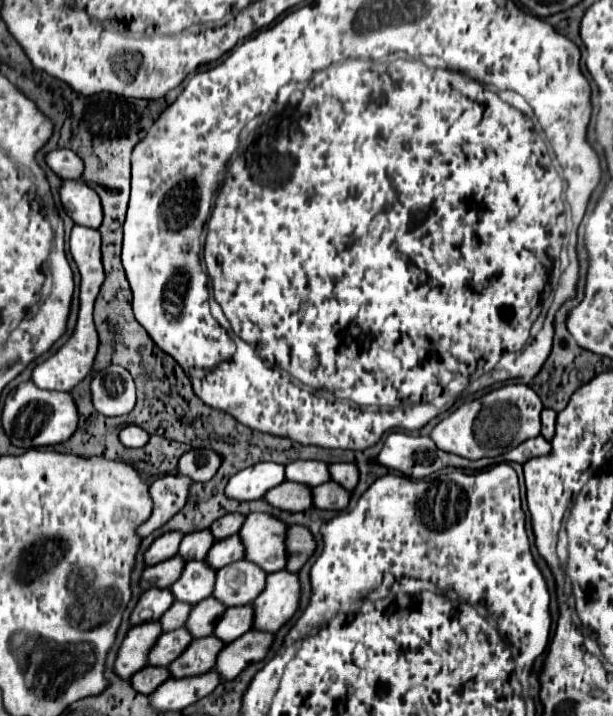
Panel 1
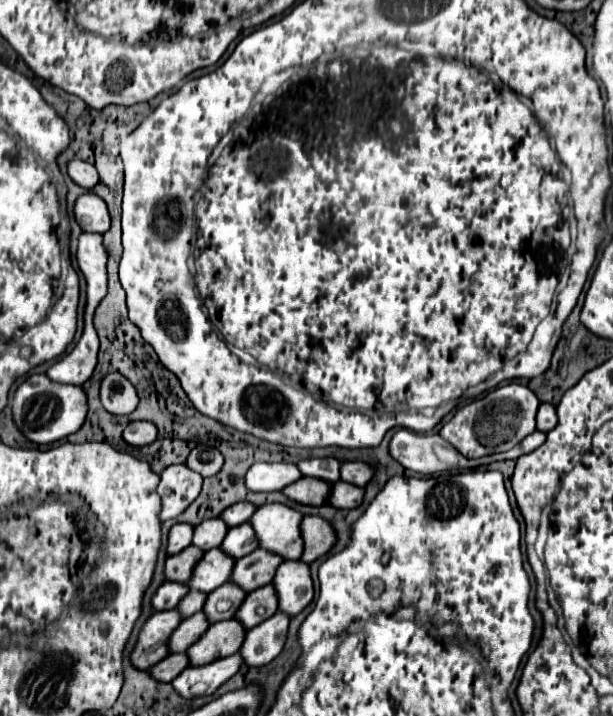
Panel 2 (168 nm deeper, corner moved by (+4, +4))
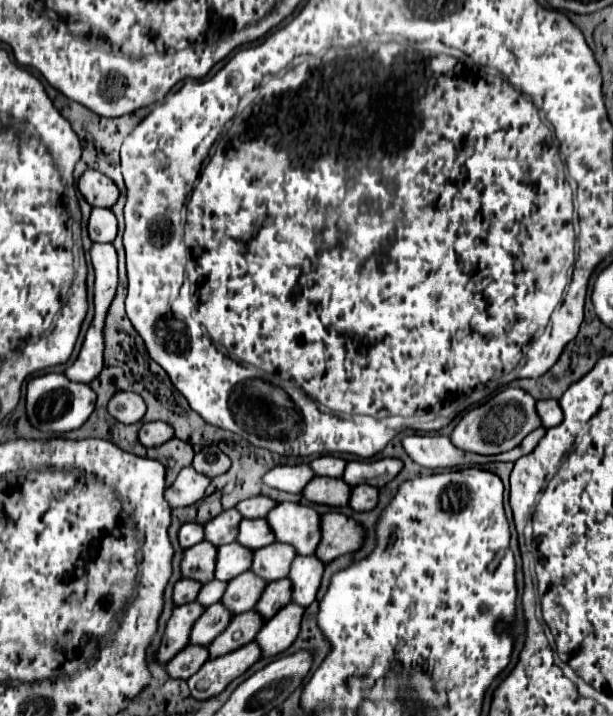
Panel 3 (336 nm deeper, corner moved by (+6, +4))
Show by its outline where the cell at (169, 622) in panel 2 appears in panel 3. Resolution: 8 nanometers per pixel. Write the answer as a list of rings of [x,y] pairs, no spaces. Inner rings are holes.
[[[198,601],[180,605],[174,609],[174,613],[166,625],[166,633],[164,633],[160,651],[158,651],[160,663],[168,663],[176,653],[180,653],[188,645],[192,625],[204,611],[206,611],[206,607],[202,607]]]

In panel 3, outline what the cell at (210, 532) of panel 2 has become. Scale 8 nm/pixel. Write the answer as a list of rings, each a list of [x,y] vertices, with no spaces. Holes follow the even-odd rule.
[[[228,509],[204,525],[204,539],[216,547],[232,543],[236,541],[240,521],[242,521],[242,515],[236,509]]]

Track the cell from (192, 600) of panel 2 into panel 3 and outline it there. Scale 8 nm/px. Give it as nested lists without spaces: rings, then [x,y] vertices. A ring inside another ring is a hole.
[[[212,579],[212,581],[206,583],[206,585],[202,587],[202,591],[198,593],[198,603],[206,605],[206,607],[212,605],[212,603],[218,603],[218,601],[222,599],[224,591],[226,591],[226,583],[218,583],[218,579]]]

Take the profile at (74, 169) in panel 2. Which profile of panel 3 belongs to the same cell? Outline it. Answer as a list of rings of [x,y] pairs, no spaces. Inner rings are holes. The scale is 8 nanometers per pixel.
[[[86,171],[78,181],[78,189],[92,207],[112,209],[120,197],[118,185],[98,171]]]

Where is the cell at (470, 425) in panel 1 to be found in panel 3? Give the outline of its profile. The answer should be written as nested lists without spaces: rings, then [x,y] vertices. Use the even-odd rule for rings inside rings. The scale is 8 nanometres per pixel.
[[[508,387],[488,399],[486,403],[470,409],[464,413],[460,423],[456,425],[454,433],[450,435],[452,443],[464,451],[474,451],[480,455],[494,455],[494,453],[504,453],[522,443],[522,439],[538,429],[542,425],[538,413],[536,413],[536,401],[530,393],[518,389],[518,387]]]

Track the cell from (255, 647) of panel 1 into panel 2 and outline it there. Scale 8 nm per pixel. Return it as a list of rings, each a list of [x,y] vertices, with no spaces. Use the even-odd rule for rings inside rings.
[[[278,611],[264,623],[248,629],[244,643],[238,651],[244,663],[254,665],[254,667],[270,663],[284,647],[288,623],[290,623],[290,617]]]

